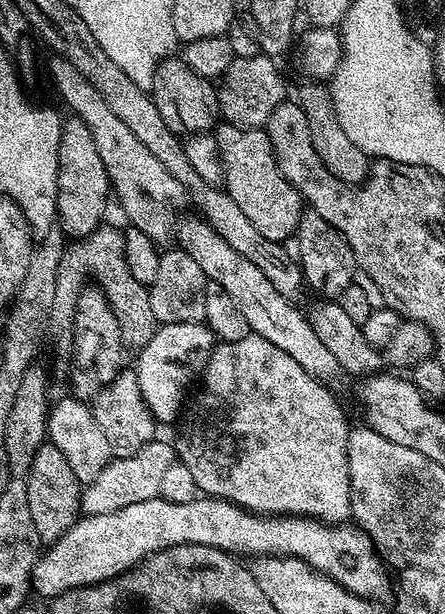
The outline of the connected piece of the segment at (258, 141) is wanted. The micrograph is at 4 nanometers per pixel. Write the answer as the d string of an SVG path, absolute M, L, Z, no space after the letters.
M222 123L215 135L219 142L219 154L223 158L224 191L235 198L239 210L255 225L263 238L285 242L296 233L303 211L301 195L283 178L268 134L260 127L240 128L237 124Z

